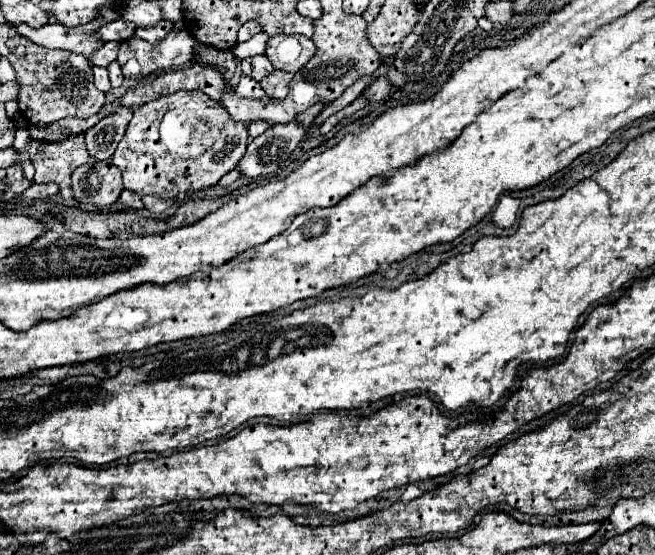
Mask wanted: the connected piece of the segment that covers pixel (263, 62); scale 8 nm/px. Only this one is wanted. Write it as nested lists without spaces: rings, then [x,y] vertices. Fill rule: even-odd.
[[[249,56],[249,58],[241,60],[241,70],[243,70],[243,74],[249,74],[255,80],[261,80],[269,72],[273,72],[273,66],[265,56]]]

